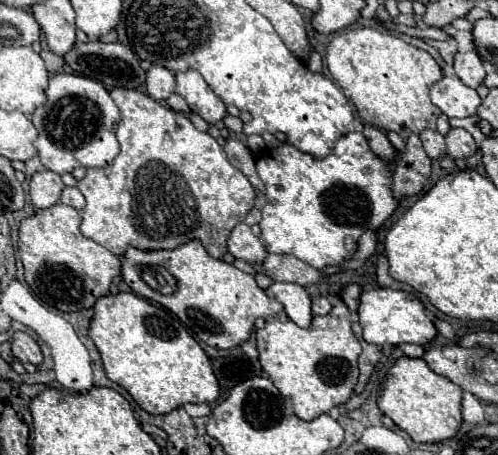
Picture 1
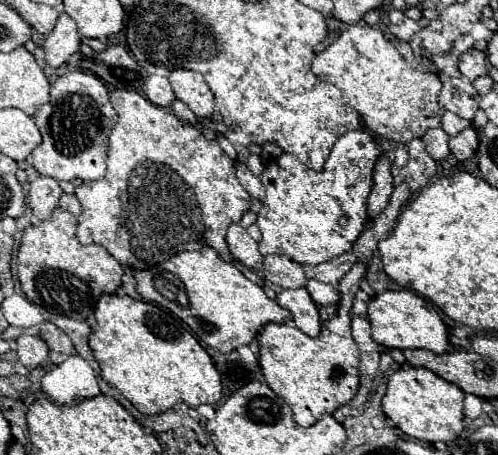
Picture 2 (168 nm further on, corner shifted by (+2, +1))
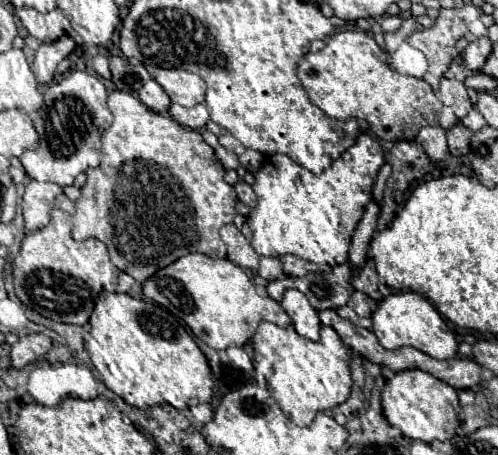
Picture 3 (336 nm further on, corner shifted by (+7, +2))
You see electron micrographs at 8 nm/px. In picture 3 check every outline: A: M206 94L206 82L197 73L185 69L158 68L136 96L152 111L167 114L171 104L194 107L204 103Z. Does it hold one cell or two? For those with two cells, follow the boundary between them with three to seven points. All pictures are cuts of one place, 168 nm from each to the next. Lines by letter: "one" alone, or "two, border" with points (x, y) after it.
A: two, border (153, 77), (166, 93), (171, 103)

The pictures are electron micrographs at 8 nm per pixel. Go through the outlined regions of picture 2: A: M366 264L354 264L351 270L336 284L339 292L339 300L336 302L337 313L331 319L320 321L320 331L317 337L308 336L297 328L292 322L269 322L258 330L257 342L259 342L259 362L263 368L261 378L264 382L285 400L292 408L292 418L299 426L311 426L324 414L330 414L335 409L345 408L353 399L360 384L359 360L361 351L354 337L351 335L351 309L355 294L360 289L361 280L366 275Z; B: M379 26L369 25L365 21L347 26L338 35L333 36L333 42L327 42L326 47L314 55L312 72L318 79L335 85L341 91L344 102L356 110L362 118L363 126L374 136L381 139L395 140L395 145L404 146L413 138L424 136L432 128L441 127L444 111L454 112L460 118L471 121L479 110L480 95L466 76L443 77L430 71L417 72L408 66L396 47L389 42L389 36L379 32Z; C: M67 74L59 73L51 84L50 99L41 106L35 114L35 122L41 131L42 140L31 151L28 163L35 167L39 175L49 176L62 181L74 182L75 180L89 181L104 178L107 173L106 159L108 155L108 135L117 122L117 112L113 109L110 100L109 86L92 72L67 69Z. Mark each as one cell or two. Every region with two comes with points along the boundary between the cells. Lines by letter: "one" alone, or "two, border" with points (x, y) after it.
A: one
B: two, border (443, 77), (436, 101), (444, 110)
C: one

